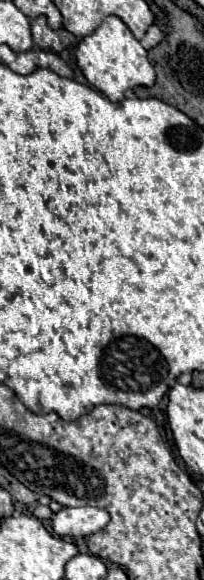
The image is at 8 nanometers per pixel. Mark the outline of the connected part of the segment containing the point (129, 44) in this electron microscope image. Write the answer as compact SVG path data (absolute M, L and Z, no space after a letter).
M108 16L90 36L82 38L76 62L86 80L112 102L122 102L128 88L154 86L154 66L148 62L148 52L118 16Z

